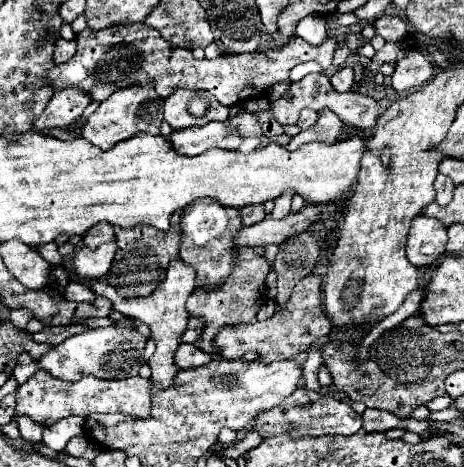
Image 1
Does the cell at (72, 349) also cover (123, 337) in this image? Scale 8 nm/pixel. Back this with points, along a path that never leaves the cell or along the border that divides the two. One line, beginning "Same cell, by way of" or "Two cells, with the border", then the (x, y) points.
Same cell, by way of (95, 339)

